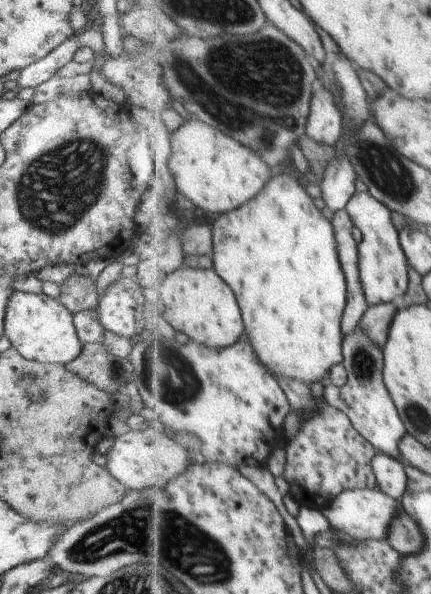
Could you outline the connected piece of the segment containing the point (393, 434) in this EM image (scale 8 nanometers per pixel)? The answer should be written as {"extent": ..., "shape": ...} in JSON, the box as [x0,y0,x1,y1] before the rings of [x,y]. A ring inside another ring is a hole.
{"extent":[326,325,409,465],"shape":[[[360,325],[356,334],[346,339],[343,353],[345,354],[344,367],[348,369],[349,375],[348,384],[335,386],[330,382],[326,385],[326,401],[348,413],[355,422],[356,429],[359,429],[368,441],[372,441],[380,453],[402,459],[407,465],[400,451],[400,443],[404,441],[404,437],[408,437],[409,431],[385,381],[384,350],[368,337],[367,332],[364,332]]]}

